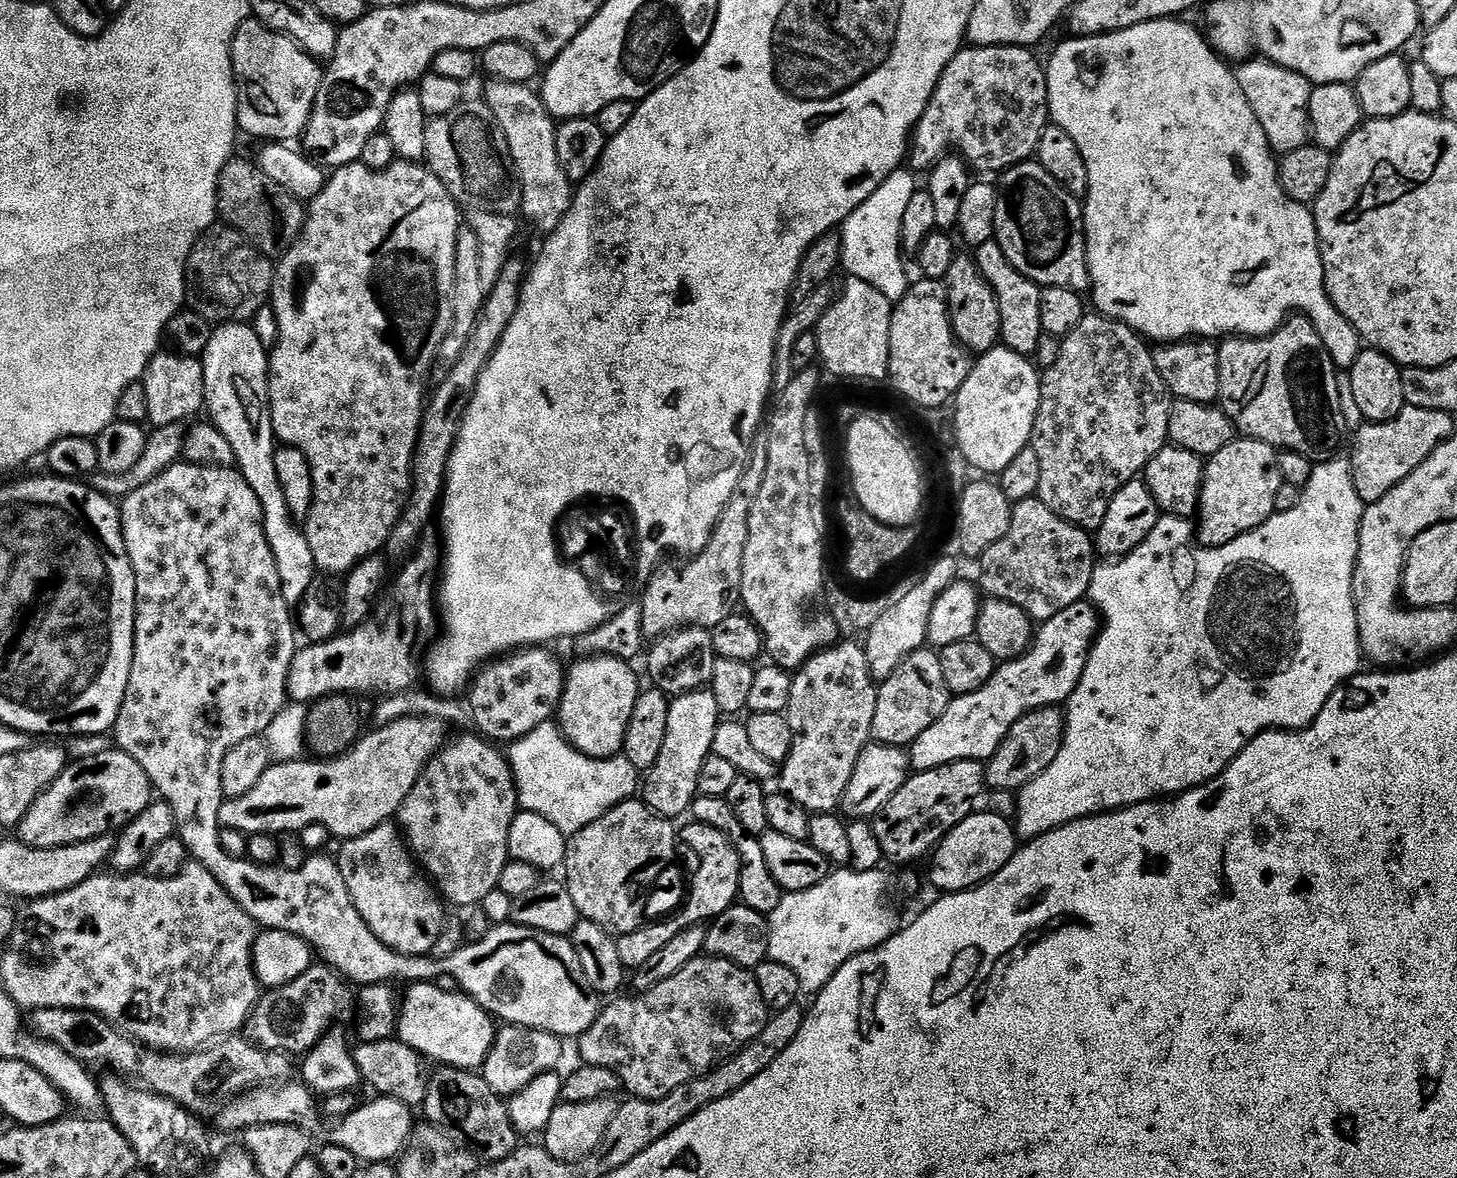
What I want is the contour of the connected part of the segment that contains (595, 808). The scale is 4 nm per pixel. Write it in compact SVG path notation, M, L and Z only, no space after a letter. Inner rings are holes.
M559 723L538 726L538 730L530 730L528 736L509 748L512 749L507 749L506 755L516 783L519 807L540 814L565 834L581 832L614 806L637 795L637 770L623 754L607 756L604 760L582 754L564 739Z

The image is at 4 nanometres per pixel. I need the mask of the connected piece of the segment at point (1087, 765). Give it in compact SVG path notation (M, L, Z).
M1333 458L1317 463L1313 467L1310 474L1310 482L1302 489L1300 493L1300 501L1292 510L1285 512L1277 512L1271 516L1262 526L1258 526L1254 530L1250 530L1246 534L1242 534L1238 538L1234 538L1234 542L1230 542L1226 546L1218 546L1217 548L1206 548L1203 546L1195 546L1196 548L1188 548L1188 536L1190 540L1190 524L1183 516L1165 516L1161 515L1160 520L1154 526L1154 530L1150 530L1150 534L1146 534L1146 538L1134 550L1130 550L1130 554L1119 558L1108 558L1103 562L1097 563L1092 569L1092 577L1090 578L1090 586L1088 587L1087 599L1102 617L1102 627L1095 640L1092 641L1088 649L1088 661L1084 667L1082 678L1078 682L1078 686L1074 690L1074 694L1066 701L1066 723L1064 726L1064 741L1058 750L1058 758L1054 758L1054 762L1050 762L1050 766L1042 774L1038 774L1038 778L1034 778L1030 783L1021 788L1018 793L1018 803L1016 806L1016 814L1014 817L1014 827L1016 835L1021 841L1027 842L1035 840L1038 836L1044 836L1048 832L1052 832L1055 828L1061 828L1063 824L1069 824L1075 820L1083 820L1086 816L1094 816L1102 812L1110 812L1122 808L1131 808L1133 804L1146 804L1155 801L1157 798L1163 797L1165 794L1179 794L1188 791L1189 788L1198 788L1202 784L1220 776L1226 771L1230 762L1243 750L1250 741L1256 736L1261 736L1263 732L1273 730L1279 731L1300 731L1310 727L1318 718L1318 714L1322 712L1329 698L1334 694L1334 690L1338 690L1341 686L1352 679L1361 671L1362 653L1360 650L1360 639L1358 638L1358 618L1356 617L1356 607L1354 606L1354 598L1352 597L1352 579L1354 578L1354 566L1358 558L1358 530L1362 522L1362 514L1365 510L1364 501L1358 498L1358 490L1354 490L1354 478L1352 477L1352 465L1347 459Z

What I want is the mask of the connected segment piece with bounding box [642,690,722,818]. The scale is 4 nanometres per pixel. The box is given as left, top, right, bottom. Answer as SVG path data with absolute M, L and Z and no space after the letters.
M711 690L683 692L669 703L662 754L658 754L658 762L642 780L642 799L652 811L665 818L677 818L691 809L698 795L702 762L712 755L714 734L721 722L722 713Z

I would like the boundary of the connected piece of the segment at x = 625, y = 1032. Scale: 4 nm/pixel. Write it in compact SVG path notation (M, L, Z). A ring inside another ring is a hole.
M701 955L699 958L689 962L686 966L682 966L682 970L678 970L678 974L670 974L670 978L666 978L664 982L658 982L658 986L654 986L650 990L639 994L631 994L625 1000L621 998L613 999L611 1002L599 1009L596 1021L578 1038L580 1044L580 1060L590 1066L602 1066L602 1070L610 1070L620 1079L623 1091L629 1097L638 1100L657 1100L658 1098L666 1098L666 1094L670 1094L670 1090L678 1090L678 1086L682 1086L682 1082L690 1082L694 1078L704 1076L711 1068L717 1064L729 1060L730 1057L736 1055L744 1049L747 1044L752 1043L758 1038L758 1034L762 1034L762 1030L768 1025L768 1017L770 1015L766 1002L762 1002L762 990L758 990L756 977L749 969L738 966L729 960L723 960L717 956Z

